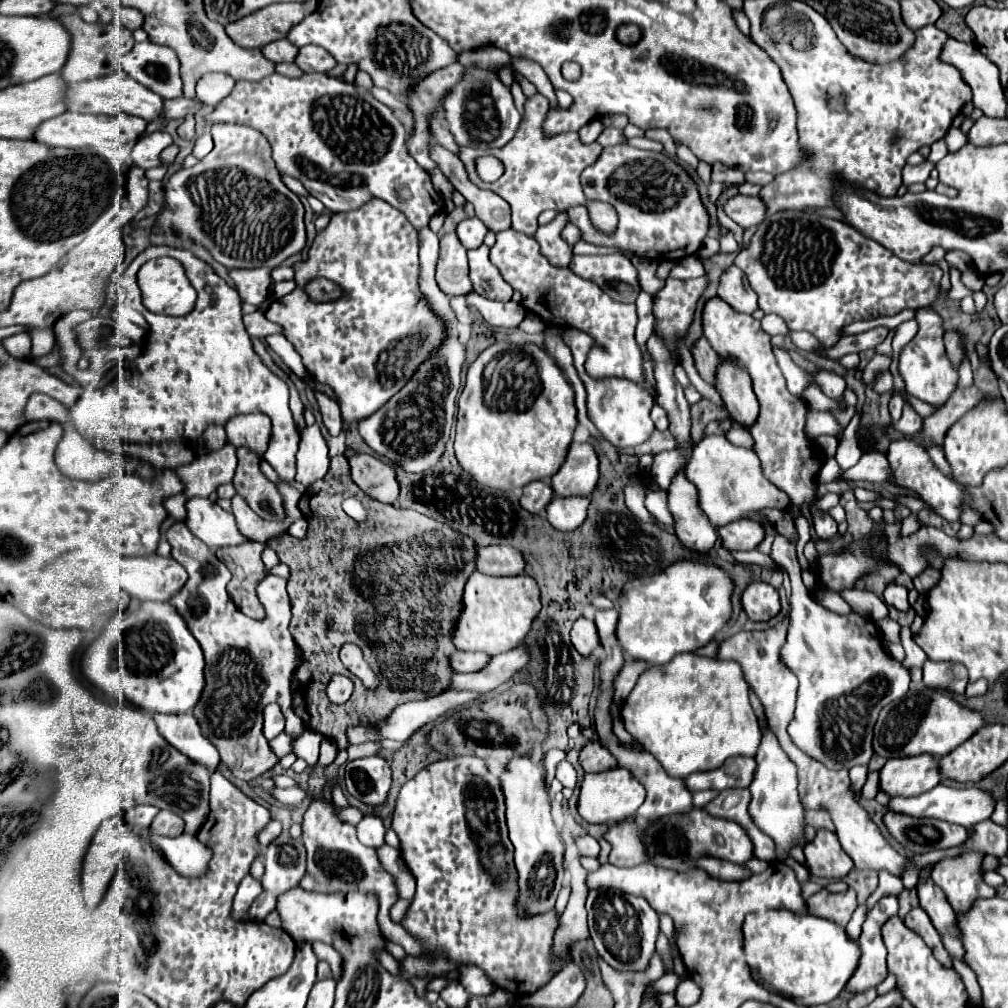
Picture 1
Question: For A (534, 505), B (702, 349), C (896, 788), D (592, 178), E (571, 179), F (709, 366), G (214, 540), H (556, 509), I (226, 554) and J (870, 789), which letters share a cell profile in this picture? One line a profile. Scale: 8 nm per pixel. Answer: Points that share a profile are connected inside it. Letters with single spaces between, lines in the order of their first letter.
A
B F
C
D
E
G
H
I
J

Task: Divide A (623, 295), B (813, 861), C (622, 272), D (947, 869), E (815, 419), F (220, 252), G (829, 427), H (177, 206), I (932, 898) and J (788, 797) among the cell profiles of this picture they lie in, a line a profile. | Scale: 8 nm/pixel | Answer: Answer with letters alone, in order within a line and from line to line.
A C
B
D
E G
F H
I
J

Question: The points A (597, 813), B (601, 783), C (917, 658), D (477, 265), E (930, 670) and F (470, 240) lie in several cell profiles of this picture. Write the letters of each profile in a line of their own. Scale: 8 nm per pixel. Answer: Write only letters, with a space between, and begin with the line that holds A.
A B
C
D
E
F

